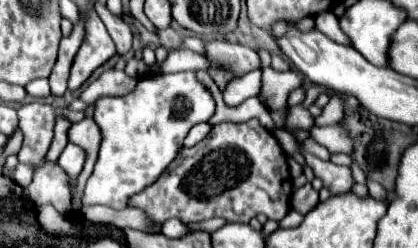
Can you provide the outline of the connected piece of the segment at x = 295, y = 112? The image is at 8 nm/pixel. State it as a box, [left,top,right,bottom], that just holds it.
[286,106,314,132]

